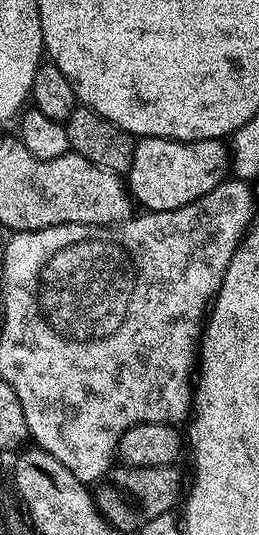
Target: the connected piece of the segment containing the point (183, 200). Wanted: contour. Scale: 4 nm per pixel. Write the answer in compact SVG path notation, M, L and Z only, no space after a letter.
M140 138L135 143L133 164L125 175L129 193L147 212L169 212L193 204L228 181L232 155L226 141L210 138L196 142L178 142L168 138Z

